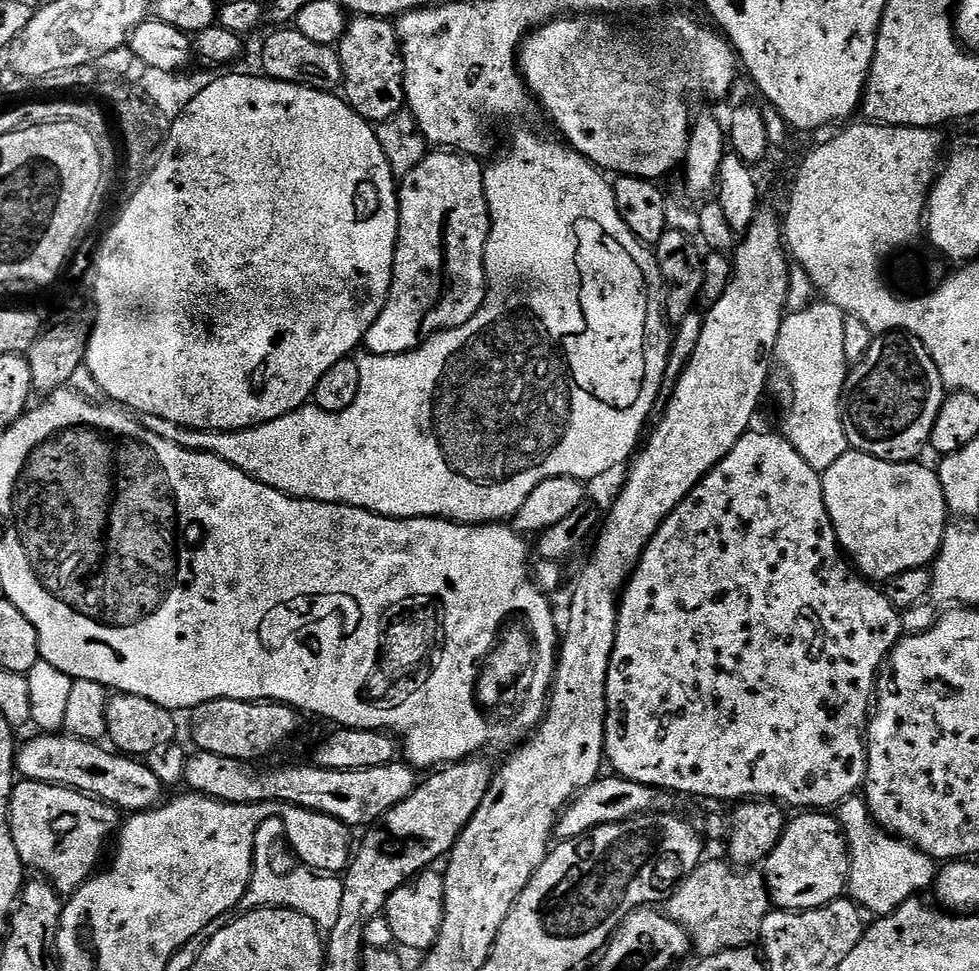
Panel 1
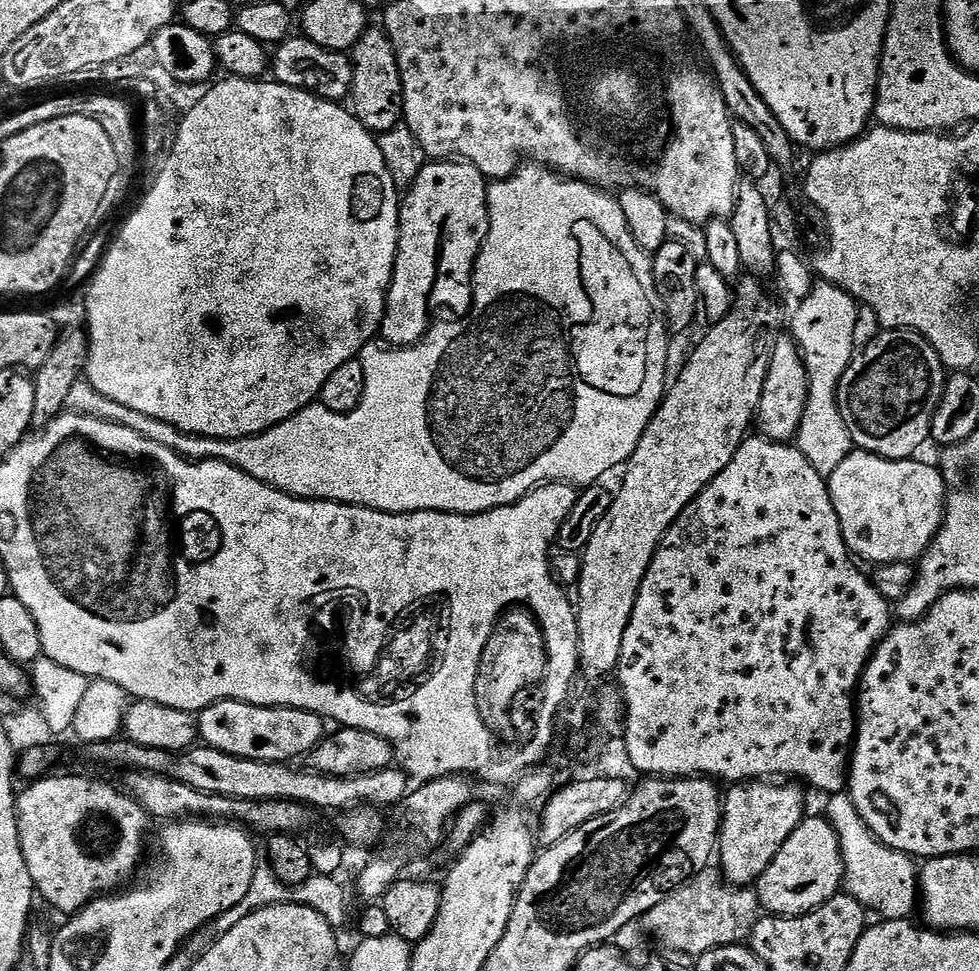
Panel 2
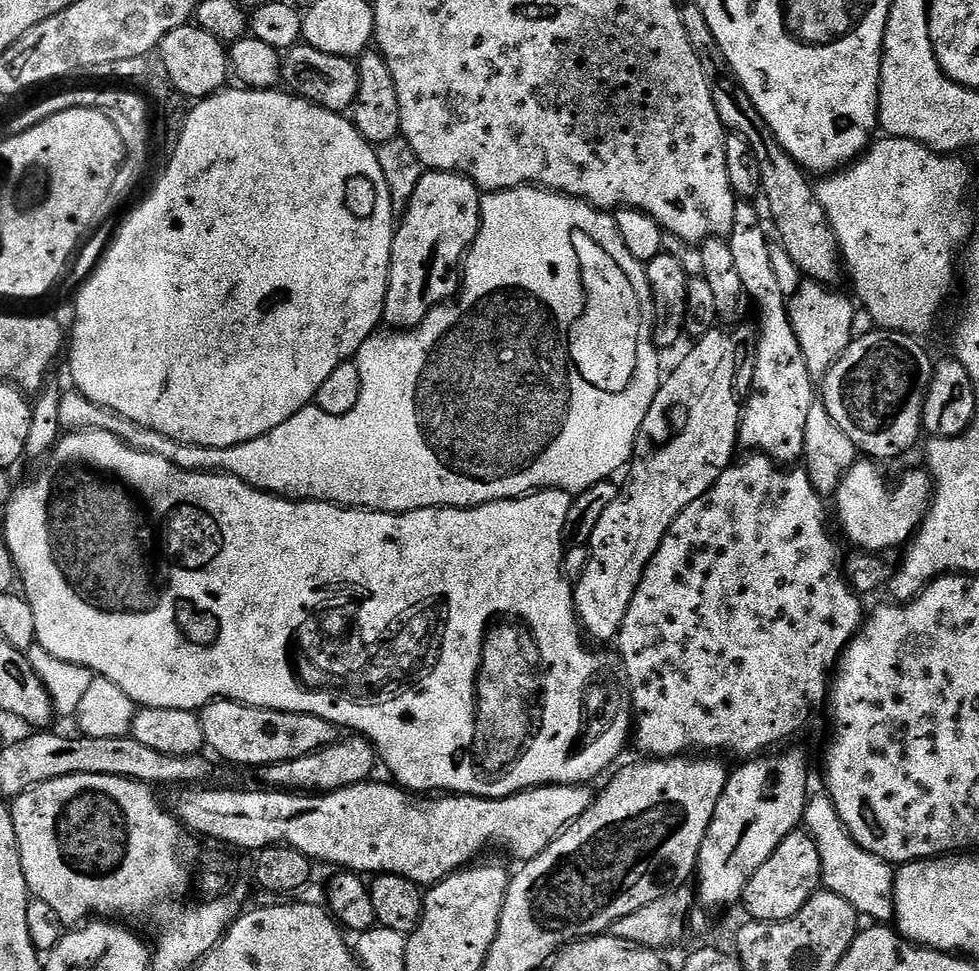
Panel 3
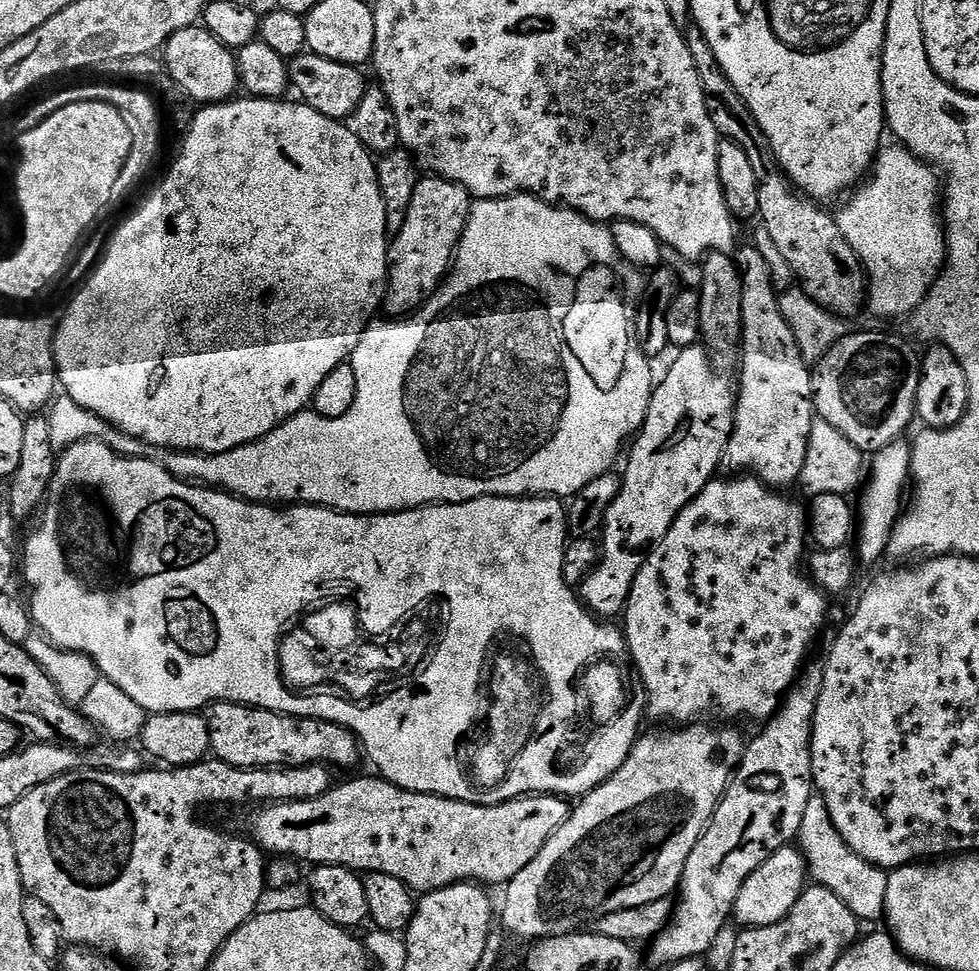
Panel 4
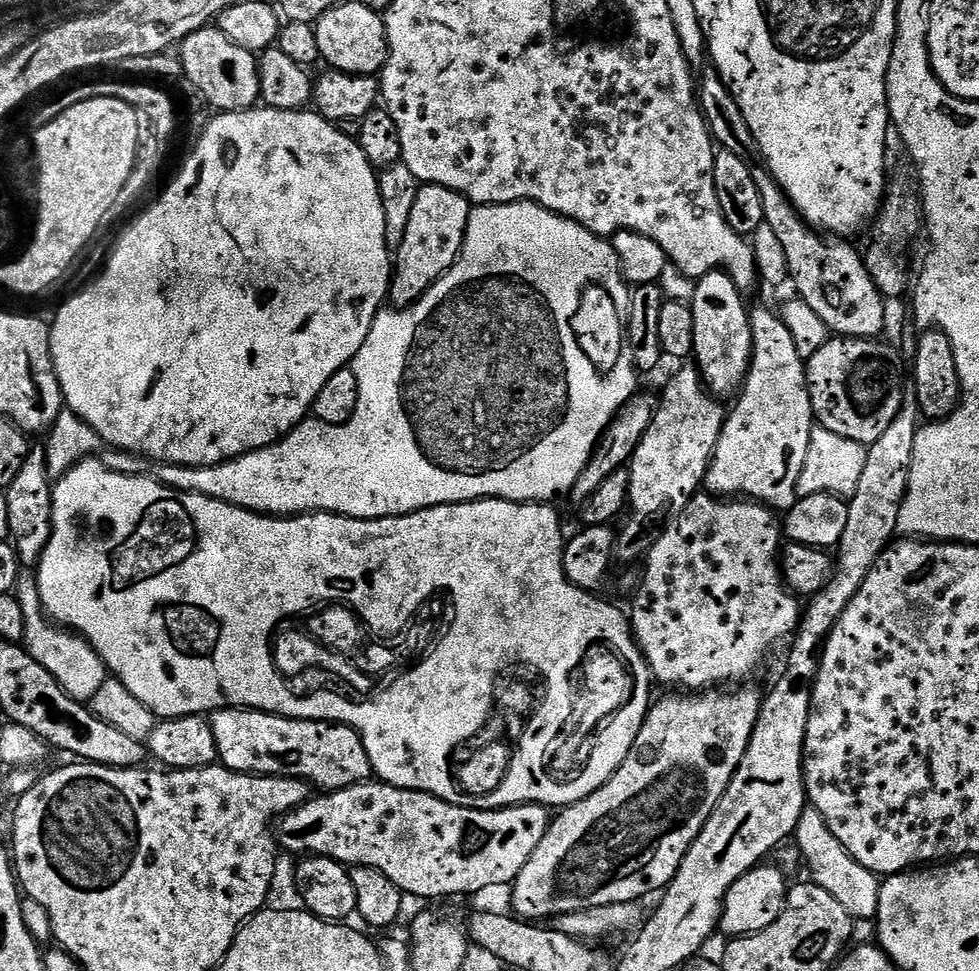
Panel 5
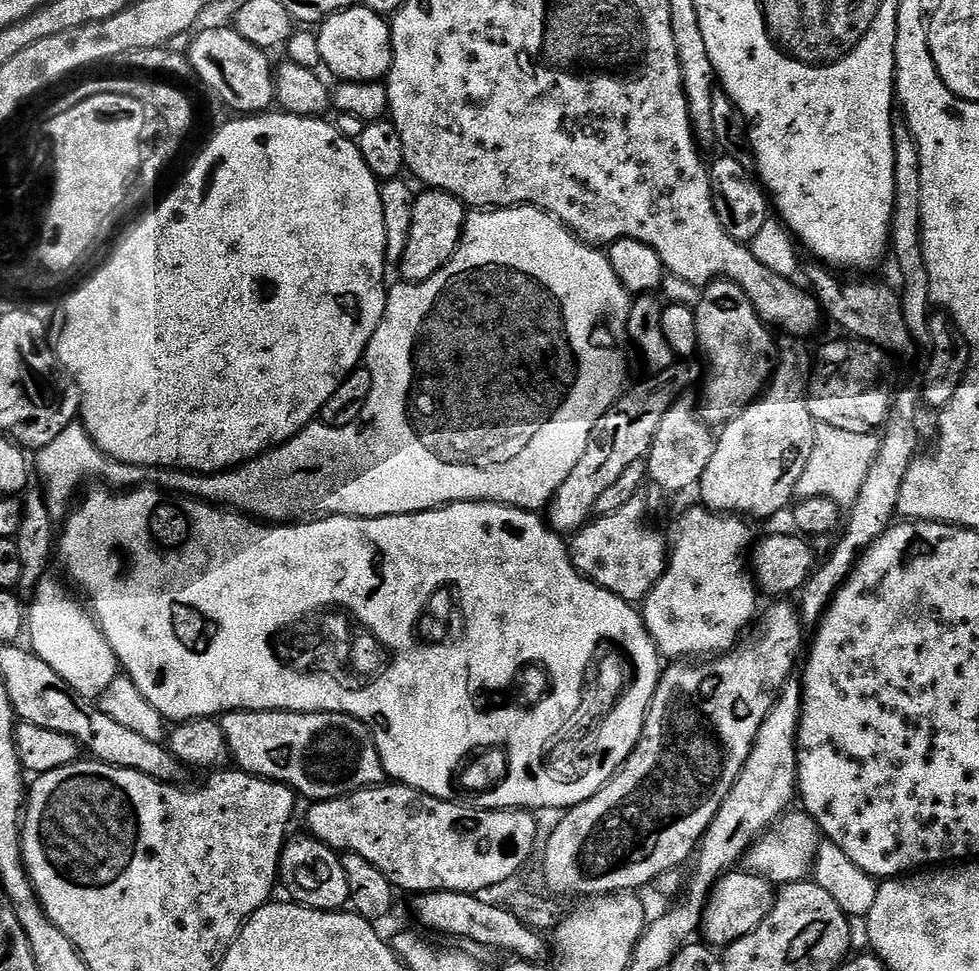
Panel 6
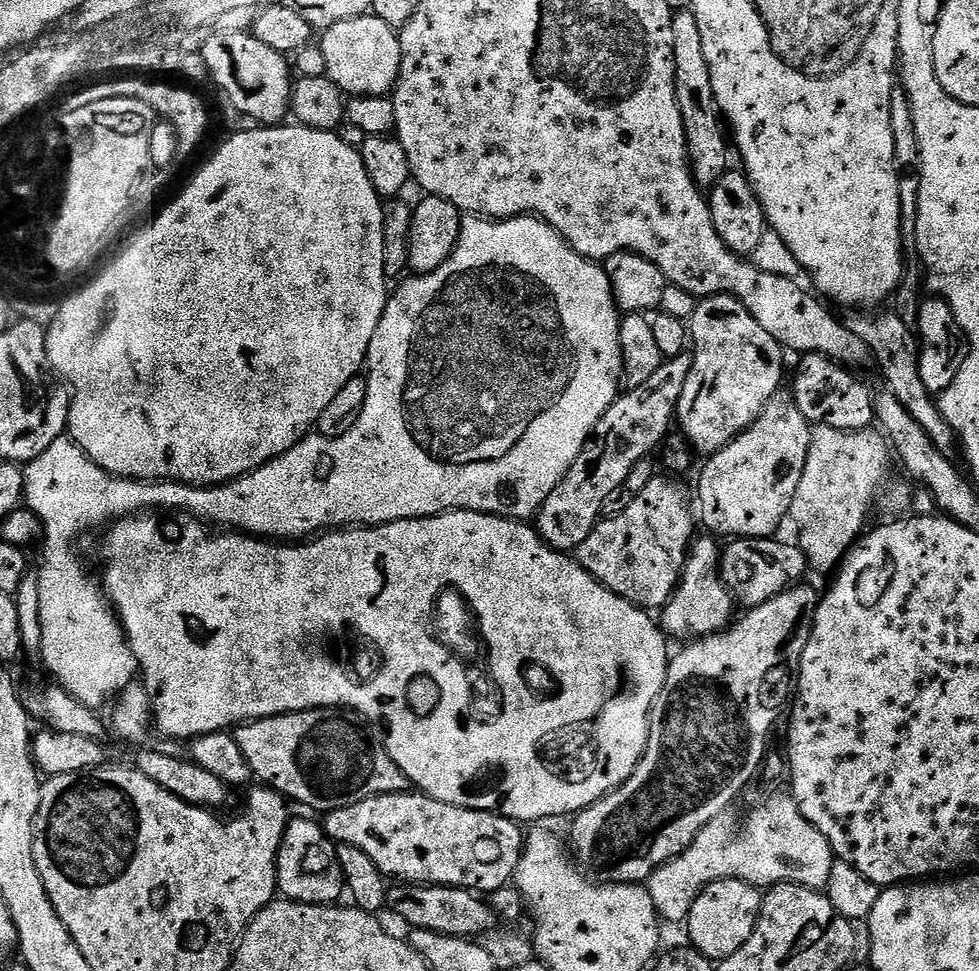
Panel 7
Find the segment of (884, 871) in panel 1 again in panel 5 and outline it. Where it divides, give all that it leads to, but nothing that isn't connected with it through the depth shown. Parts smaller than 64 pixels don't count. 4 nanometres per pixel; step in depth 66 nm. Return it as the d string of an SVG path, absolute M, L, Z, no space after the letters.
M805 807L802 818L798 818L798 826L794 833L795 840L798 844L797 851L808 866L811 874L809 877L813 883L822 886L831 897L837 899L853 919L875 919L881 885L879 877L858 863L838 842L838 838L830 834L830 826L826 826L822 814L818 814L816 808Z

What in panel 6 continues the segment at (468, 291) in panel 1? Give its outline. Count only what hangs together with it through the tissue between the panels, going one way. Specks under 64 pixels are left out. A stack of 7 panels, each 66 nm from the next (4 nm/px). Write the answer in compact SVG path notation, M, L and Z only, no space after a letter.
M424 190L424 193L421 191L417 195L414 222L410 226L410 238L406 242L406 254L402 254L398 265L398 271L408 279L405 281L426 281L447 266L456 253L456 247L460 245L465 219L466 205L457 196L435 190Z

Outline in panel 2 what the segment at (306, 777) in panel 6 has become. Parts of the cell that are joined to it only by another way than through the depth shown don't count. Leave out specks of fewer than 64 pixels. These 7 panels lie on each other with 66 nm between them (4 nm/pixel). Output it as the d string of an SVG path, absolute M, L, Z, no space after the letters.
M219 700L198 713L198 736L207 747L222 750L238 758L283 764L295 761L295 756L307 757L326 735L325 717L301 708L263 708L241 700Z

